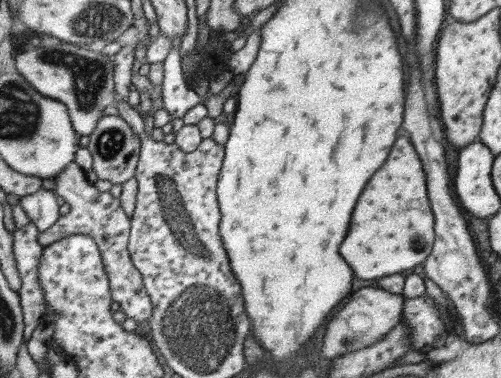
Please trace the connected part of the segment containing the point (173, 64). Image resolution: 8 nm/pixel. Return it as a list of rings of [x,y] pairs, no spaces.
[[[178,38],[170,39],[174,46],[169,49],[167,57],[162,63],[163,79],[161,82],[162,106],[170,118],[182,118],[184,113],[192,106],[201,103],[198,95],[188,89],[181,73]]]

